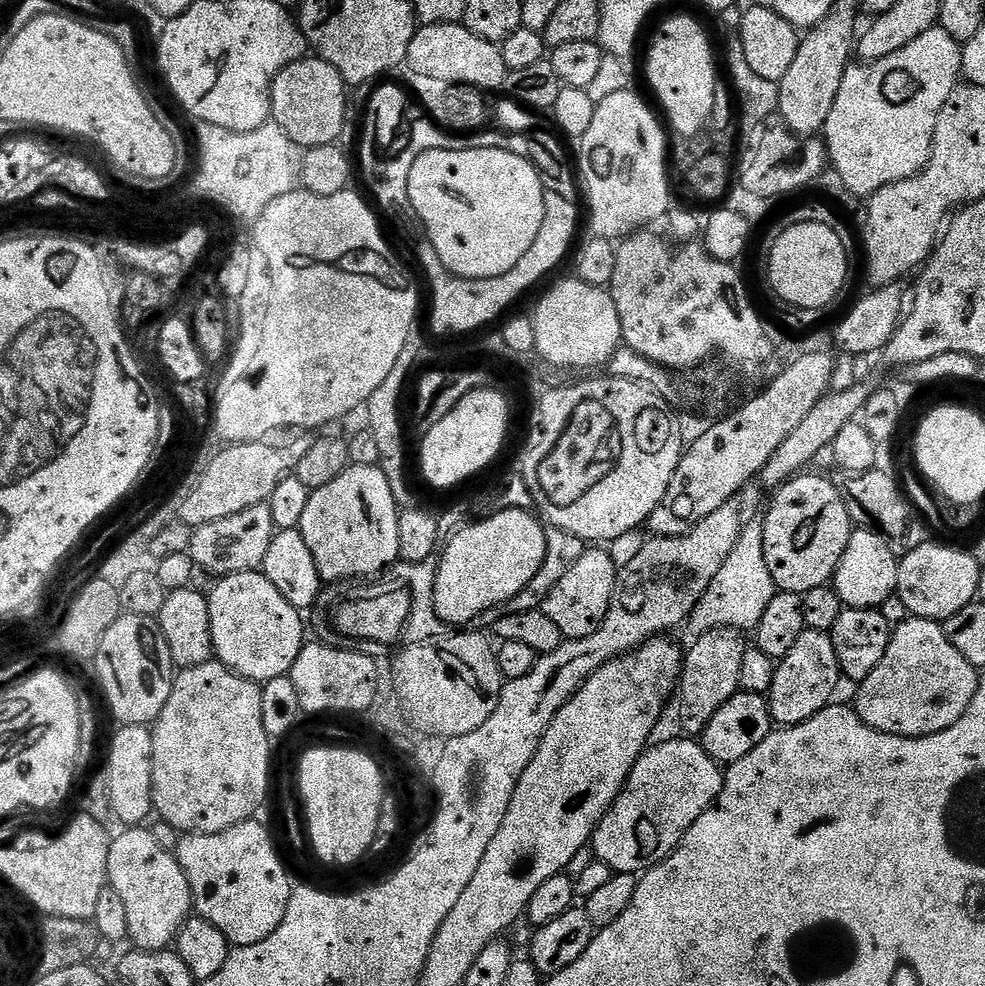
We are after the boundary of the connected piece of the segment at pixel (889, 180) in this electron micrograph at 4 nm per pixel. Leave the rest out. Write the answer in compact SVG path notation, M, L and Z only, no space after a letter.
M938 26L926 30L926 34L918 34L918 38L914 38L914 42L910 42L910 46L902 46L902 50L897 50L896 53L890 54L886 58L871 62L853 63L846 70L846 74L842 78L842 86L838 86L838 98L834 98L834 110L830 110L830 118L826 118L822 133L822 139L826 145L831 167L836 167L836 172L840 175L840 180L844 183L845 190L853 192L856 196L871 198L875 192L882 190L886 186L890 186L894 182L902 182L906 178L917 176L927 166L928 159L932 153L934 130L938 126L938 118L942 114L942 106L946 106L946 98L950 98L950 94L958 87L958 81L961 79L961 76L961 45L957 44L954 38L950 38L950 34L946 34L946 30L942 30Z

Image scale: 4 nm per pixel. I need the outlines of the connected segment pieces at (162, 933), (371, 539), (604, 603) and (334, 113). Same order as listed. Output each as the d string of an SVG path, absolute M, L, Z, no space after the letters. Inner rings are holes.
M132 826L111 839L107 854L109 887L114 888L126 905L129 941L139 951L165 951L181 926L191 915L194 905L189 880L175 855L162 850L154 841L151 829Z
M371 464L350 466L341 476L334 478L334 482L315 489L310 502L306 502L306 514L302 514L299 529L302 538L306 538L306 546L310 546L310 554L314 554L314 563L318 565L321 581L356 580L359 576L372 575L375 577L391 569L400 560L399 517L400 512L394 494L390 490L390 482L386 482L386 474L378 466Z
M592 546L584 550L543 599L542 611L557 624L558 630L562 630L564 637L569 640L594 634L594 630L598 630L604 623L608 608L612 604L618 569L612 560L611 551L604 549L603 552L600 548L603 547Z
M305 58L286 66L272 84L271 119L302 150L336 144L344 132L348 96L343 78L326 61Z

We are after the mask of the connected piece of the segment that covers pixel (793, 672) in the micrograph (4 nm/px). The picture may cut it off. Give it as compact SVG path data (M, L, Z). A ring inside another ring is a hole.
M818 630L804 631L798 642L794 642L790 654L777 663L774 682L766 697L773 721L780 726L805 724L833 703L832 695L839 684L842 684L842 673L838 666L838 654L834 654L831 635Z

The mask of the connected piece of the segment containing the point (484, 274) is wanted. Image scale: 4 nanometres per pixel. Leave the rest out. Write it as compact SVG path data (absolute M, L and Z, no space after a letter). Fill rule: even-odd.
M431 148L429 152L416 159L410 170L406 200L415 219L417 221L420 219L420 224L424 227L423 235L432 243L438 258L442 258L449 273L459 276L462 280L485 280L486 278L505 276L510 270L514 270L514 266L518 266L518 258L522 258L522 254L526 254L526 250L530 250L534 238L538 238L538 229L542 227L544 194L544 184L534 170L534 166L530 166L530 162L526 162L526 158L518 158L518 154L510 154L501 148Z

